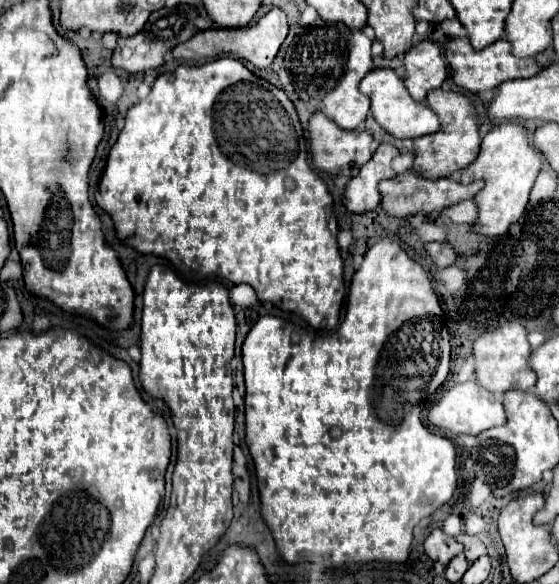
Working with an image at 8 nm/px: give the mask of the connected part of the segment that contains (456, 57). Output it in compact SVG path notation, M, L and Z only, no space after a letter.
M449 38L445 44L445 58L447 64L451 68L451 78L453 82L463 88L469 90L473 94L483 92L483 90L493 90L499 84L507 82L507 80L515 80L515 78L529 78L535 76L541 68L537 66L535 58L517 58L511 54L511 44L507 40L497 40L491 46L483 48L483 50L475 50L467 38Z

